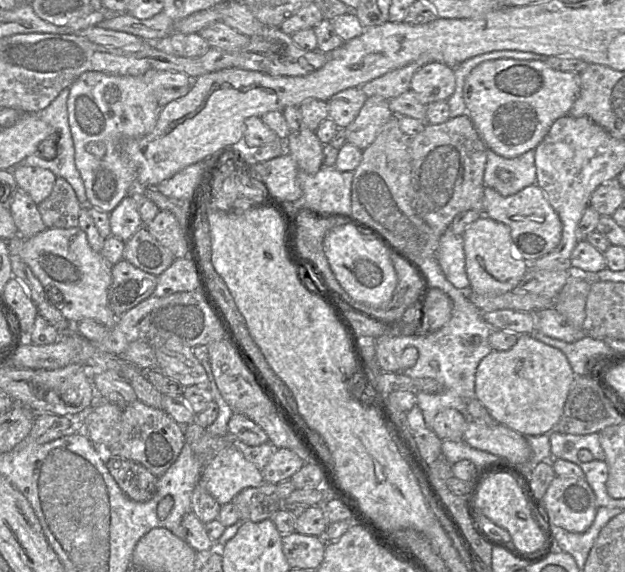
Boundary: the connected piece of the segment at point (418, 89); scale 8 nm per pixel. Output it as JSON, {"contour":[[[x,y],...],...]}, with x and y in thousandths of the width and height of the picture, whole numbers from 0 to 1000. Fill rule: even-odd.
{"contour":[[[702,108],[680,112],[661,131],[656,157],[678,184],[714,177],[728,157],[726,121]]]}

